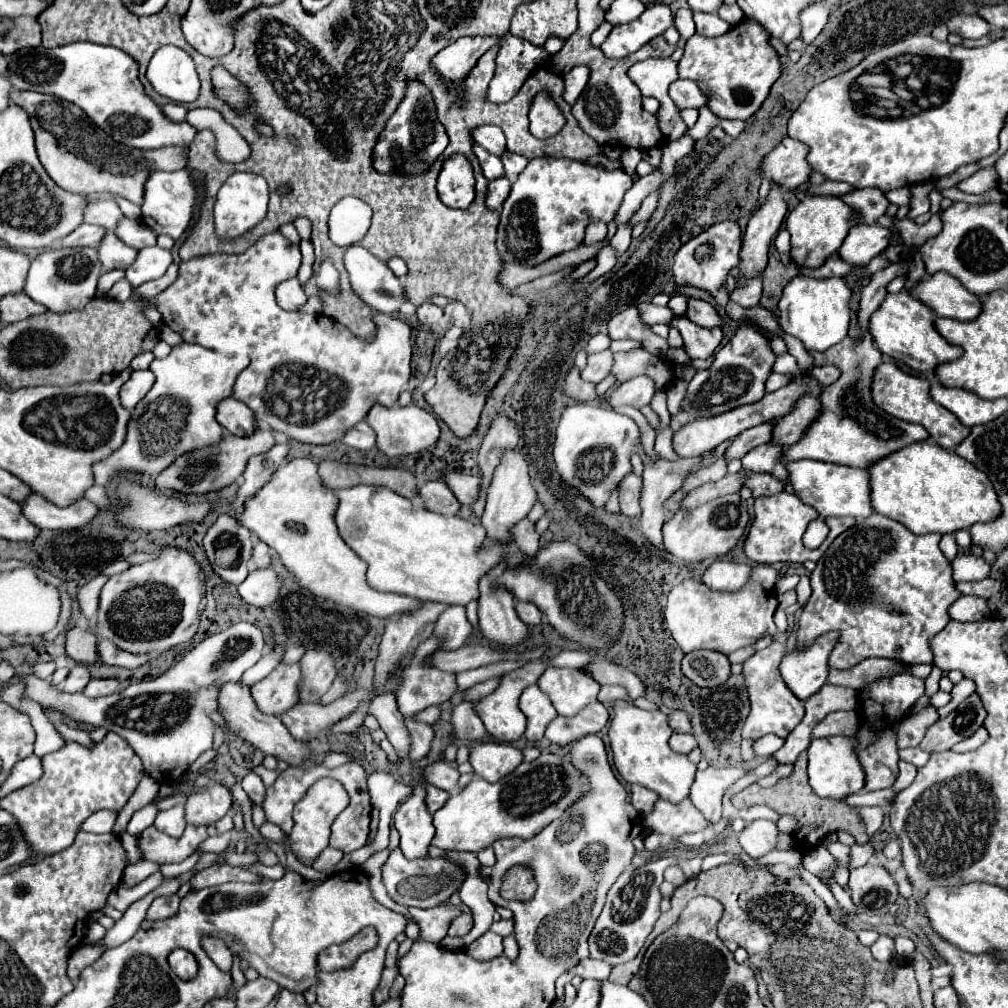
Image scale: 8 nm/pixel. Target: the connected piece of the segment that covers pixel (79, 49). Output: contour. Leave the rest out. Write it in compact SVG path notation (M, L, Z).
M71 42L57 48L21 48L17 54L5 56L9 62L7 74L15 90L33 90L43 94L53 94L61 100L77 104L101 130L109 132L115 142L133 146L137 150L155 150L161 146L189 146L197 130L187 122L171 122L161 114L161 108L145 94L143 84L137 78L137 64L131 56L123 54L117 48L105 48L89 42Z

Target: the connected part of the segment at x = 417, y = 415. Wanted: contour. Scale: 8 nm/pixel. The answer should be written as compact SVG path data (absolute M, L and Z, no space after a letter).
M377 404L369 410L369 416L365 416L365 420L377 434L377 448L387 456L403 456L403 454L419 452L419 450L435 444L439 438L437 420L427 410L421 410L415 404L391 406L391 408Z

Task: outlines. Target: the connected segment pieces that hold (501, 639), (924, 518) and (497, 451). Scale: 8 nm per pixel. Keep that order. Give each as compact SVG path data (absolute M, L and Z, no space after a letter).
M501 560L495 570L489 570L479 582L479 630L487 640L503 646L515 646L527 638L527 626L517 618L515 598L503 586L495 586L495 580L509 568L507 560Z
M913 442L873 464L867 468L871 480L871 508L879 514L885 514L903 526L907 526L915 534L953 534L961 528L969 528L977 522L991 522L1001 512L1001 504L997 494L989 482L989 478L977 470L971 462L963 460L961 456L939 448L935 442Z
M499 414L485 440L483 446L479 450L479 470L481 470L481 498L477 498L477 502L471 506L471 512L475 516L475 520L481 518L481 510L485 506L485 494L489 488L489 482L493 480L493 470L497 468L497 462L501 462L501 454L505 454L505 450L511 450L517 446L517 426L503 414Z

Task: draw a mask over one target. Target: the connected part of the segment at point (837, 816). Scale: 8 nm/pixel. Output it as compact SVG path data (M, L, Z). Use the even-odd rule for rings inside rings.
M804 751L800 754L799 758L795 762L795 770L791 776L787 778L781 778L775 786L771 788L761 788L759 784L751 784L747 786L745 790L741 790L739 794L733 796L733 806L737 810L741 808L747 808L747 806L755 806L755 804L765 804L769 808L773 808L775 812L779 812L781 816L783 814L791 814L795 816L799 822L801 822L801 830L793 836L795 838L795 844L803 850L807 848L813 848L815 844L819 844L825 834L829 832L835 832L835 830L845 830L849 834L865 834L865 826L861 824L861 818L857 816L855 808L847 806L845 802L841 800L831 800L831 798L819 798L817 794L813 794L811 786L808 782L807 773L808 759L807 752Z

